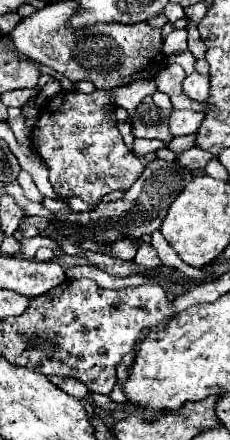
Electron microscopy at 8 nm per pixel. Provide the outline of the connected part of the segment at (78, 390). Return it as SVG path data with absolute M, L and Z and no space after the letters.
M50 376L50 382L54 386L58 386L60 390L64 390L66 394L74 396L74 398L84 398L88 394L88 388L84 388L84 384L80 384L80 380L72 380L72 378L62 378L62 376Z

